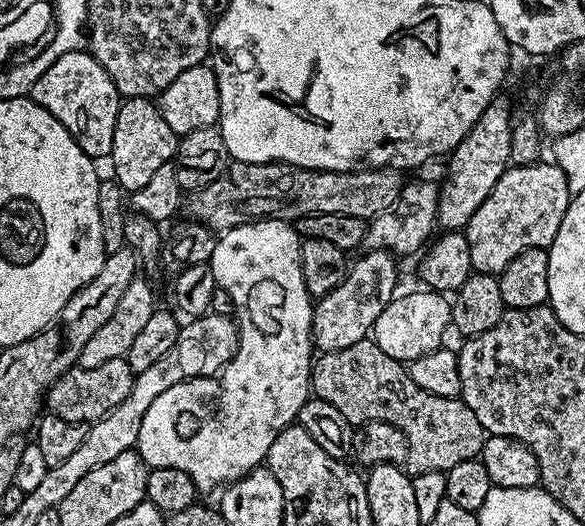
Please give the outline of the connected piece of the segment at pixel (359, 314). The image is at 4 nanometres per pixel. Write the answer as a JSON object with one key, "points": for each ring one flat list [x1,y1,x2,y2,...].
{"points":[[368,250,351,263,348,275,326,296,315,299,312,307,312,340,320,352,350,348,372,333,372,326,382,316,382,308,397,297,397,259,387,250]]}

